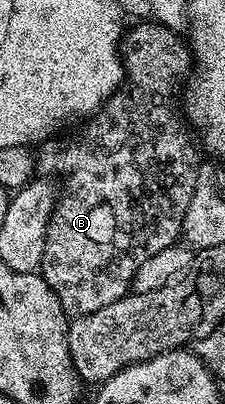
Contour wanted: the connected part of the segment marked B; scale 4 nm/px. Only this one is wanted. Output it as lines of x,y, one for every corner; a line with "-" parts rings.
135,22
132,24
135,25
132,28
130,25
124,31
122,40
119,41
119,57
123,59
125,73
119,89
98,110
86,117
84,124
87,125
76,136
67,136
64,140
59,140
60,138
48,139
38,149
40,152
37,152
38,171
51,178
60,176
63,179
61,195
58,197
55,209
51,212
51,221
47,227
41,275
44,282
53,290
53,294
57,294
63,311
71,318
93,314
93,310
101,310
101,306
109,306
123,296
128,295
131,292
133,274
137,274
137,266
141,266
141,262
145,262
145,258
153,258
153,254
157,254
157,250
165,250
180,239
185,210
189,210
189,202
193,198
197,174
201,167
201,161
199,161
200,145
197,143
196,137
193,135
192,129
189,127
184,113
177,103
177,88
175,92
175,83
178,82
179,76
181,80
193,68
193,57
188,41
180,33
156,22

